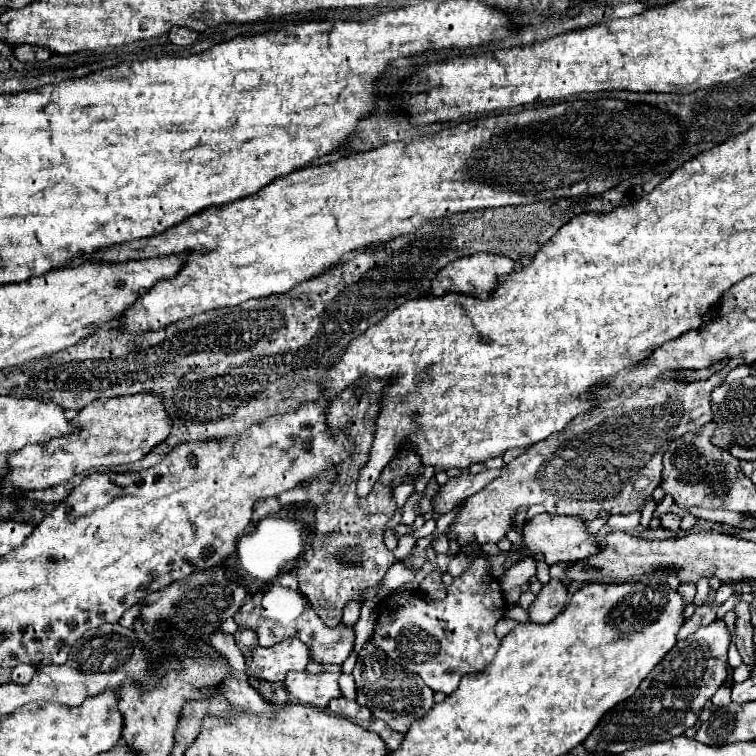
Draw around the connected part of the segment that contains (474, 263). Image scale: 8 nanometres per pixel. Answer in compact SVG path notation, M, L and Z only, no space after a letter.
M498 254L464 256L464 258L458 258L458 260L450 262L448 266L444 266L436 274L436 278L432 282L432 294L434 296L444 296L448 292L460 292L460 294L468 294L468 296L476 296L480 300L486 300L498 288L498 278L504 276L504 274L512 274L518 268L520 268L520 262L516 262L508 256L498 256Z

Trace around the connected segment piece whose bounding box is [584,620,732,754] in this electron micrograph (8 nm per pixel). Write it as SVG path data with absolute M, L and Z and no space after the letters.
M714 620L704 628L698 628L692 636L678 640L676 646L662 658L660 664L642 680L642 686L634 696L618 708L612 708L600 722L598 728L586 738L588 752L622 754L630 748L670 740L684 734L698 722L704 704L716 694L726 680L728 672L728 648L732 632L724 620Z

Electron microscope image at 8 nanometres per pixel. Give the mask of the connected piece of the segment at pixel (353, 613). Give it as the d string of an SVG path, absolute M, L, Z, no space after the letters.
M348 602L346 606L344 606L344 614L342 614L342 622L344 624L348 624L348 626L354 626L356 624L356 620L358 620L358 616L360 616L360 602Z

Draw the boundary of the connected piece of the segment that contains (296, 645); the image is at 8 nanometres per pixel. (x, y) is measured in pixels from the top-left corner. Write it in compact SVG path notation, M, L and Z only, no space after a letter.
M282 640L270 648L258 646L246 660L248 674L254 674L268 682L284 682L286 674L296 670L304 672L312 662L312 652L302 640Z

